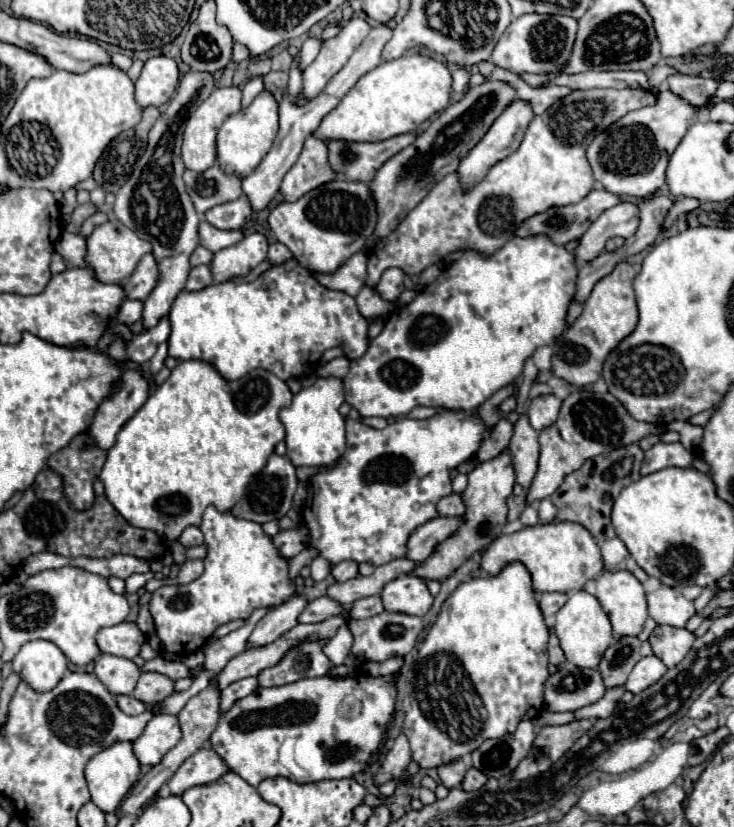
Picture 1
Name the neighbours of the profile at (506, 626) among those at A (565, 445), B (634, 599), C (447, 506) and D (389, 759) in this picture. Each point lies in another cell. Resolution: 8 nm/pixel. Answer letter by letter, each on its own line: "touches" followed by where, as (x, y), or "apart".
A: apart
B: apart
C: apart
D: touches (408, 743)

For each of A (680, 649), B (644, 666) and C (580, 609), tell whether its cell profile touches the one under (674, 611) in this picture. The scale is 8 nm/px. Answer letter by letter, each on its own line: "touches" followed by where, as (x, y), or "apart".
A: touches (671, 625)
B: apart
C: apart

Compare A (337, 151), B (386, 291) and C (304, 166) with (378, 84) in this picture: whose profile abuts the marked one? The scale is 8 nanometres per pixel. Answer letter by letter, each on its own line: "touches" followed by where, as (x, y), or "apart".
A: touches (371, 141)
B: apart
C: touches (319, 138)

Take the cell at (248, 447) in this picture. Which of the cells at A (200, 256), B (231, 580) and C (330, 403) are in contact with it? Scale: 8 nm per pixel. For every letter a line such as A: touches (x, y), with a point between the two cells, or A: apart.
A: apart
B: touches (216, 509)
C: touches (280, 420)

